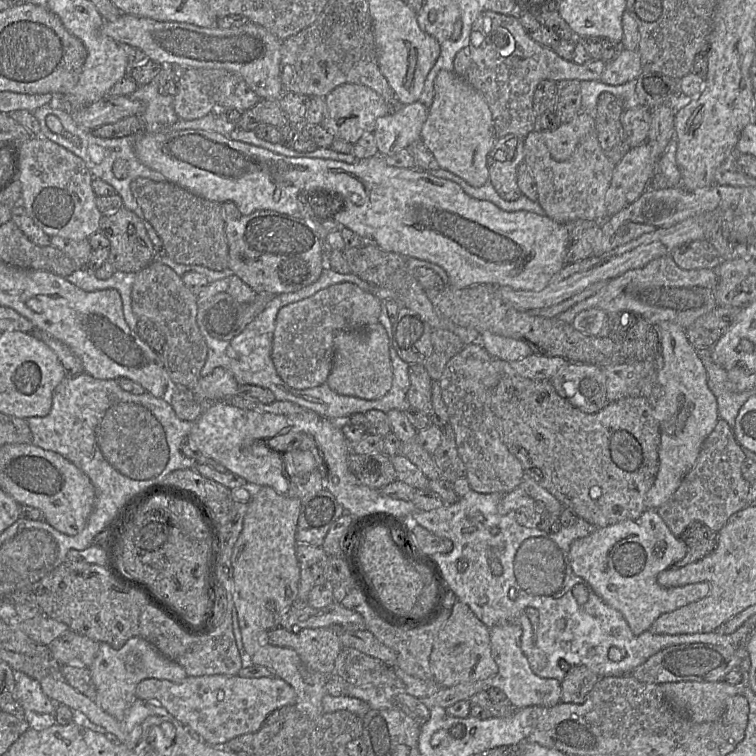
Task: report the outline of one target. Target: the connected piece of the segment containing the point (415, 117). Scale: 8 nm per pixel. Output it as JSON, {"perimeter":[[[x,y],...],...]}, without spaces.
{"perimeter":[[[416,101],[404,105],[395,114],[387,114],[378,118],[373,132],[378,154],[392,156],[421,139],[428,109],[420,101]]]}

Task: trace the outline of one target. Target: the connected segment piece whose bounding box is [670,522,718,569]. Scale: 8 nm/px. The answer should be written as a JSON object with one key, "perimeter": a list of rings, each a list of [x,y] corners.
{"perimeter":[[[695,522],[684,530],[681,539],[686,545],[686,555],[670,569],[682,568],[711,554],[717,547],[718,534],[705,524]]]}

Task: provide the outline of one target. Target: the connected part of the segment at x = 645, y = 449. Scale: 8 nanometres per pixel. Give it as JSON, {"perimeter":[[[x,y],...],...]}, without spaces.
{"perimeter":[[[519,375],[503,377],[495,387],[491,402],[491,412],[496,420],[496,428],[508,450],[521,462],[526,477],[532,478],[548,490],[563,505],[571,509],[579,518],[603,528],[627,520],[638,519],[646,510],[646,494],[655,482],[659,471],[660,431],[654,416],[653,404],[642,396],[628,397],[611,402],[596,413],[587,414],[559,396],[550,380],[532,380]]]}

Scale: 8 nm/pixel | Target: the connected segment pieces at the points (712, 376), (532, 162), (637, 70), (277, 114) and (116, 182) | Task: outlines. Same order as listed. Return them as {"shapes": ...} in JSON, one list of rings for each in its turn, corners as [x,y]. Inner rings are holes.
{"shapes":[[[[710,350],[700,353],[700,357],[707,373],[708,388],[717,400],[719,419],[725,420],[732,428],[740,408],[755,395],[754,391],[738,392],[726,371],[711,359]]],[[[536,128],[525,137],[524,162],[535,179],[537,201],[548,217],[563,224],[577,220],[607,219],[605,196],[616,165],[603,152],[596,130],[581,140],[571,157],[556,161],[543,140],[541,130]]],[[[624,49],[611,62],[606,62],[600,80],[609,85],[622,85],[637,80],[642,74],[640,54],[637,51]]],[[[261,99],[256,105],[242,113],[236,122],[236,127],[245,131],[254,131],[261,126],[274,126],[281,129],[288,122],[279,100]]],[[[48,104],[37,108],[35,111],[33,111],[33,114],[40,123],[40,135],[42,137],[51,140],[52,142],[64,147],[68,151],[80,157],[85,162],[87,168],[93,175],[93,178],[102,179],[103,181],[113,186],[117,194],[121,196],[124,207],[128,210],[133,211],[138,217],[141,217],[143,220],[149,223],[145,219],[142,209],[140,208],[136,199],[133,196],[130,184],[134,179],[138,177],[149,178],[154,181],[163,181],[163,182],[169,182],[169,181],[163,174],[145,166],[136,157],[135,144],[137,136],[140,134],[126,135],[121,138],[97,137],[92,133],[92,131],[86,130],[81,126],[79,126],[78,124],[76,124],[70,111],[68,111],[67,109],[53,109]],[[49,115],[54,115],[59,119],[63,127],[61,133],[54,133],[48,128],[46,124],[46,117]],[[71,135],[79,138],[80,140],[79,146],[75,145],[71,141]],[[117,160],[124,160],[127,165],[127,176],[124,177],[123,179],[116,178],[112,171],[113,165]]]]}

